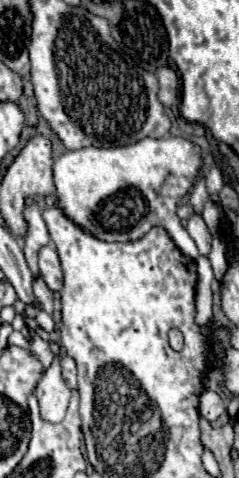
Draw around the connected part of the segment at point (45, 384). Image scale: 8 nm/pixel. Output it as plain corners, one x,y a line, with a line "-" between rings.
52,342
50,346
54,352
54,362
44,372
34,394
40,402
42,418
48,422
60,422
64,418
68,402
70,402
70,388
64,384
64,380
60,376
60,346
56,342

